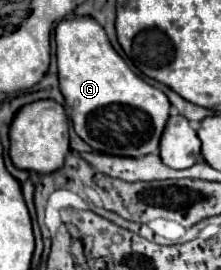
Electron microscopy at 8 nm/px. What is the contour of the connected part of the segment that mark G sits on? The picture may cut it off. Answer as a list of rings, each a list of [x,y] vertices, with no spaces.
[[[75,17],[63,19],[55,27],[55,43],[57,43],[57,67],[59,67],[59,89],[69,107],[69,117],[75,133],[93,149],[107,155],[121,157],[143,157],[149,153],[157,153],[159,137],[165,129],[171,103],[165,93],[157,87],[151,87],[141,77],[137,77],[121,55],[111,47],[103,27],[91,17]]]

